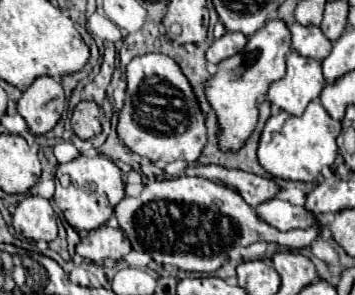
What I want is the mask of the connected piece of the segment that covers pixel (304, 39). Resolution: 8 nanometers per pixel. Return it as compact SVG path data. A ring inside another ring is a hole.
M293 23L293 25L289 25L289 31L291 31L291 43L293 43L291 47L299 55L323 61L333 47L333 43L323 35L321 27L317 27L317 25Z

